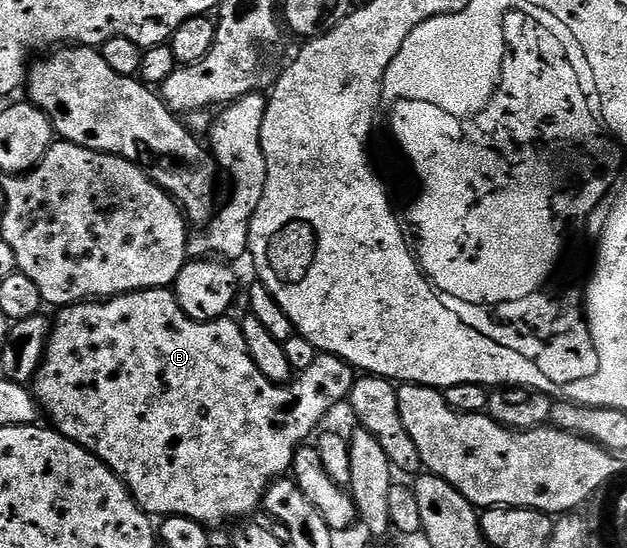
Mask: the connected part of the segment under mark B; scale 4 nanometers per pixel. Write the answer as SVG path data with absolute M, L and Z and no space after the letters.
M148 288L142 292L124 292L122 296L110 296L100 302L82 302L60 309L49 333L49 342L45 345L45 356L41 359L41 369L31 384L31 391L37 397L42 413L49 415L48 423L59 434L71 442L83 446L88 452L94 452L133 495L133 500L148 512L150 517L186 516L195 522L216 530L220 524L233 520L236 516L249 518L256 508L262 507L265 491L282 479L292 469L293 459L298 448L306 443L309 435L322 427L322 420L336 404L344 401L353 389L355 369L352 364L340 360L338 356L319 354L307 370L300 373L288 386L273 384L259 372L252 361L244 342L243 330L236 319L193 320L182 310L169 288Z

